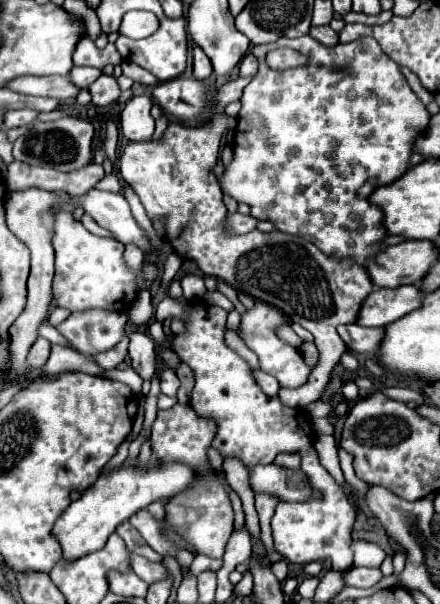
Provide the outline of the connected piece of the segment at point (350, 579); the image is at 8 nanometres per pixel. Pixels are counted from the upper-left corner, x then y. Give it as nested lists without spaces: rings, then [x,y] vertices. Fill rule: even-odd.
[[[351,565],[343,573],[343,583],[351,587],[375,587],[381,581],[383,573],[377,567],[357,567]]]

